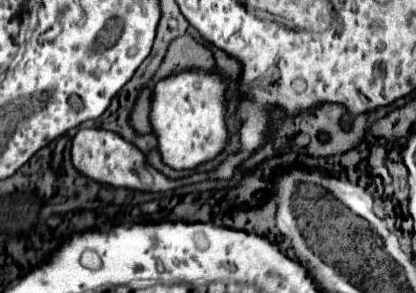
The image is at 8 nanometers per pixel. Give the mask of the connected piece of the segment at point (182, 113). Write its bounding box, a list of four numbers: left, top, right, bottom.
[151,70,227,170]

